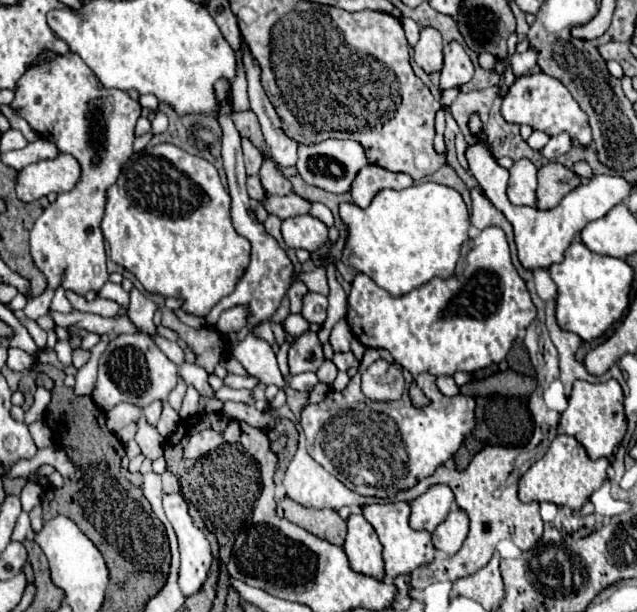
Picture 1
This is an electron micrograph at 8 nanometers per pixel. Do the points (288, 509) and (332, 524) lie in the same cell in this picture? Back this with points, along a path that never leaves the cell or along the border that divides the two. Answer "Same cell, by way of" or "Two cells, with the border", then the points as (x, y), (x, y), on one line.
Same cell, by way of (310, 516)

